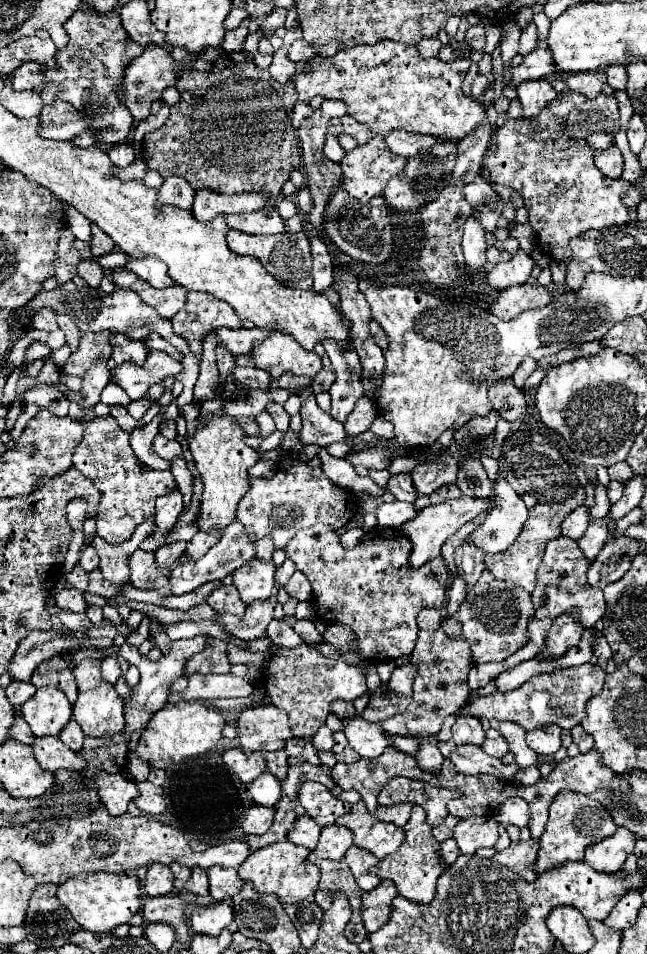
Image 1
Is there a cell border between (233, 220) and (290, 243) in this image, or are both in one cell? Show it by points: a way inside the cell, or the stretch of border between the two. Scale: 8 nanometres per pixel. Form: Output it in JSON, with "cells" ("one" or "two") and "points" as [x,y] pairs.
{"cells":"two","points":[[230,229],[237,229],[238,231],[245,232],[245,234],[252,234],[255,236],[282,234],[286,231]]}

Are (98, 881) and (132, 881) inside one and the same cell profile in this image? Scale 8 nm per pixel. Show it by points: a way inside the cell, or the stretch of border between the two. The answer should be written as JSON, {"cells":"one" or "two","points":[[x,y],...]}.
{"cells":"one","points":[[118,894]]}

